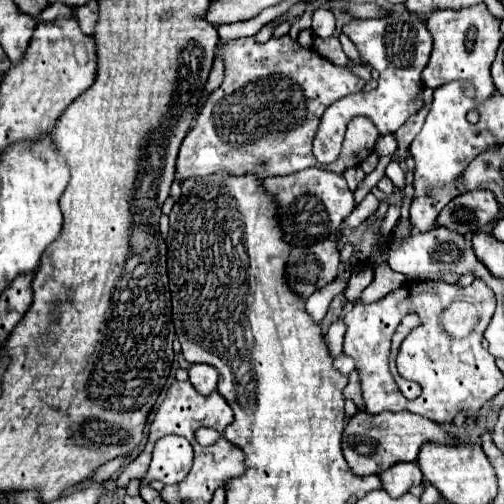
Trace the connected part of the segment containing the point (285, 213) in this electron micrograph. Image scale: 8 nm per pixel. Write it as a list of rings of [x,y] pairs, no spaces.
[[[306,168],[300,172],[288,174],[288,176],[272,176],[272,178],[262,180],[262,186],[276,200],[276,216],[278,216],[278,222],[282,228],[282,240],[288,242],[290,246],[310,246],[310,244],[316,244],[322,240],[332,240],[336,236],[342,220],[348,218],[352,214],[352,210],[356,208],[354,194],[346,186],[346,180],[336,172],[328,172],[328,170],[320,170],[320,168]]]

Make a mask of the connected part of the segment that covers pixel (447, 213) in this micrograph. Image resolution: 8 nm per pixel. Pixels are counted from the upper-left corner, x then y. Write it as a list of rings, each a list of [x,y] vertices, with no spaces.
[[[472,190],[472,192],[464,192],[460,196],[456,196],[454,200],[450,200],[442,212],[438,214],[436,218],[436,224],[434,226],[444,226],[448,228],[450,232],[456,232],[460,236],[466,236],[466,234],[476,234],[480,232],[488,222],[494,222],[498,218],[498,212],[500,212],[500,206],[494,198],[494,194],[490,190]]]

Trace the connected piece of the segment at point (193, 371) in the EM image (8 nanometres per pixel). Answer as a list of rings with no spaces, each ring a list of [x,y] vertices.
[[[194,364],[190,370],[190,382],[194,384],[194,388],[198,388],[198,392],[212,392],[216,388],[218,382],[218,370],[210,364]]]

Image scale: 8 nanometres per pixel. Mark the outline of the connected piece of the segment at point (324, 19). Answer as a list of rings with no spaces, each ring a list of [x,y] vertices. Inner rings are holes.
[[[318,8],[314,12],[312,32],[320,38],[330,38],[334,34],[334,12],[330,12],[330,8]]]

